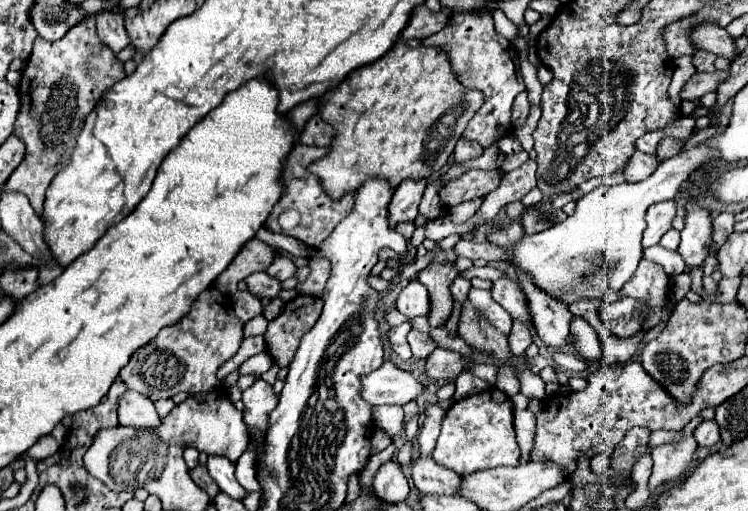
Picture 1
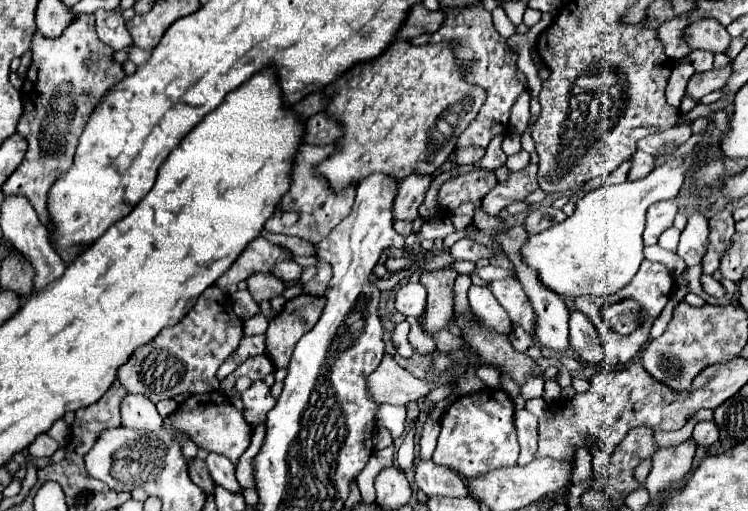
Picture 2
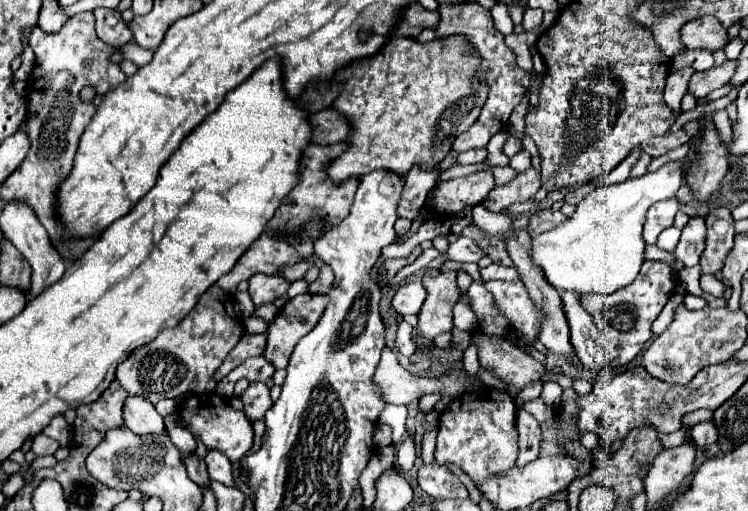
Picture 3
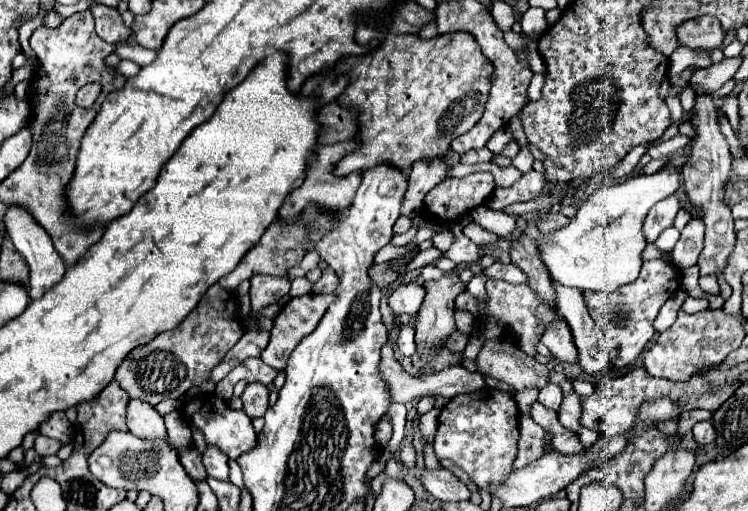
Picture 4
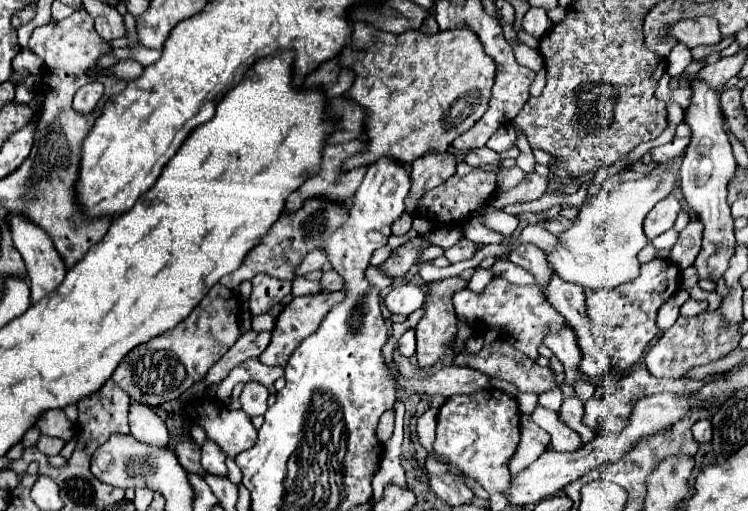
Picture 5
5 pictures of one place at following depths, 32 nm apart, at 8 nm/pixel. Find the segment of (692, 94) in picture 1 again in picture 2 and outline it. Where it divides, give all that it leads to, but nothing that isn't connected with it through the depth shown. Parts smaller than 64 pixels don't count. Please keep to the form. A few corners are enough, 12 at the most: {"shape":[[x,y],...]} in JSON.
{"shape":[[732,64],[696,72],[686,86],[692,100],[720,90]]}

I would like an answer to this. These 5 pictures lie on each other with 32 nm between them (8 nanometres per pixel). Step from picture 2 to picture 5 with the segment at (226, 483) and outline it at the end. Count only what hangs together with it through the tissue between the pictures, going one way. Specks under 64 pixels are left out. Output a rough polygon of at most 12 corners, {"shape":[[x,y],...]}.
{"shape":[[206,440],[202,466],[208,474],[226,476],[226,454]]}

